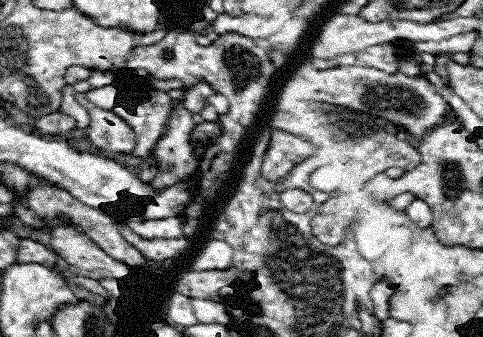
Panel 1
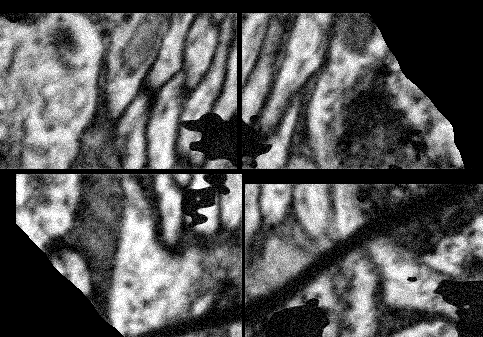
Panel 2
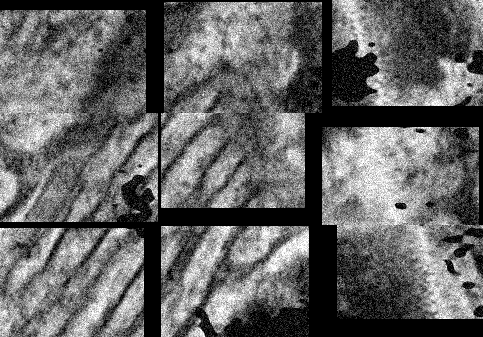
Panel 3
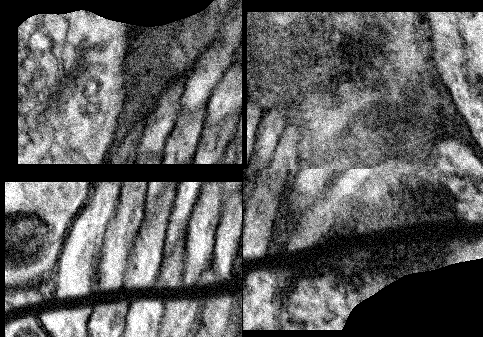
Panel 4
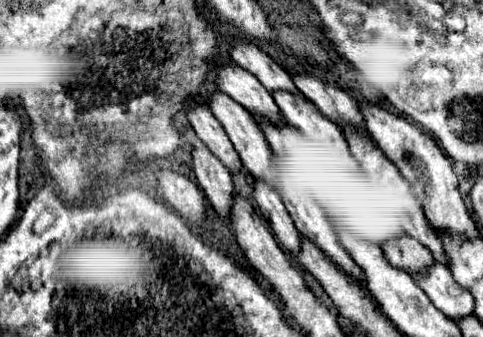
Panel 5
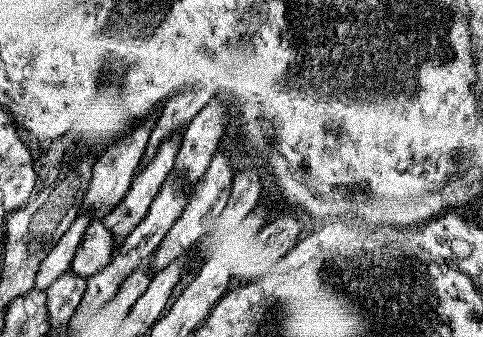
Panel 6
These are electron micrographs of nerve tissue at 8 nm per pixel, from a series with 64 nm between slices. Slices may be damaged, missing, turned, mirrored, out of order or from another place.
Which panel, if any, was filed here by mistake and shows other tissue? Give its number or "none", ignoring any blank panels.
1

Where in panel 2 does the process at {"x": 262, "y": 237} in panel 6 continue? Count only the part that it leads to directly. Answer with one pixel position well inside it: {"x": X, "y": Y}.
{"x": 311, "y": 207}

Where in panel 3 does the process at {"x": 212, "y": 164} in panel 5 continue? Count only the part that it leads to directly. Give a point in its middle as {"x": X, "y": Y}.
{"x": 222, "y": 231}

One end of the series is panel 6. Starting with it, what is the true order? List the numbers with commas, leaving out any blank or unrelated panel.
6, 3, 2, 5, 4

